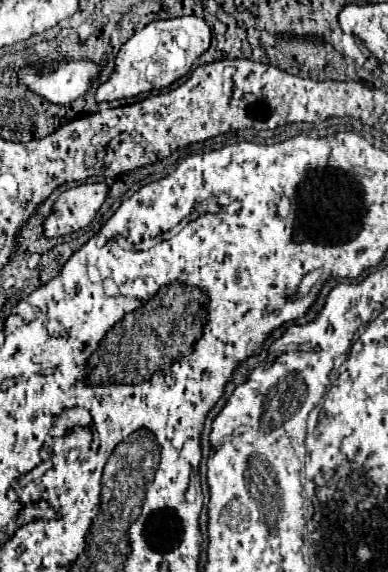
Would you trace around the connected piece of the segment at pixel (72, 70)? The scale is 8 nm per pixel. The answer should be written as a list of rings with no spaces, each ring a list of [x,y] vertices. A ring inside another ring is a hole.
[[[64,60],[56,72],[48,72],[38,76],[32,66],[22,68],[18,72],[20,84],[28,86],[42,98],[54,104],[68,104],[86,94],[90,88],[90,80],[98,76],[98,64],[90,60]]]

